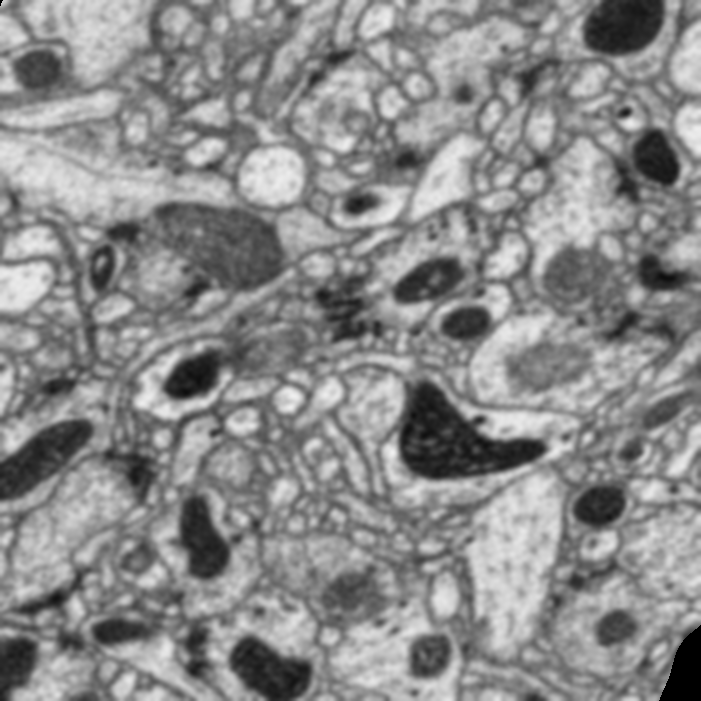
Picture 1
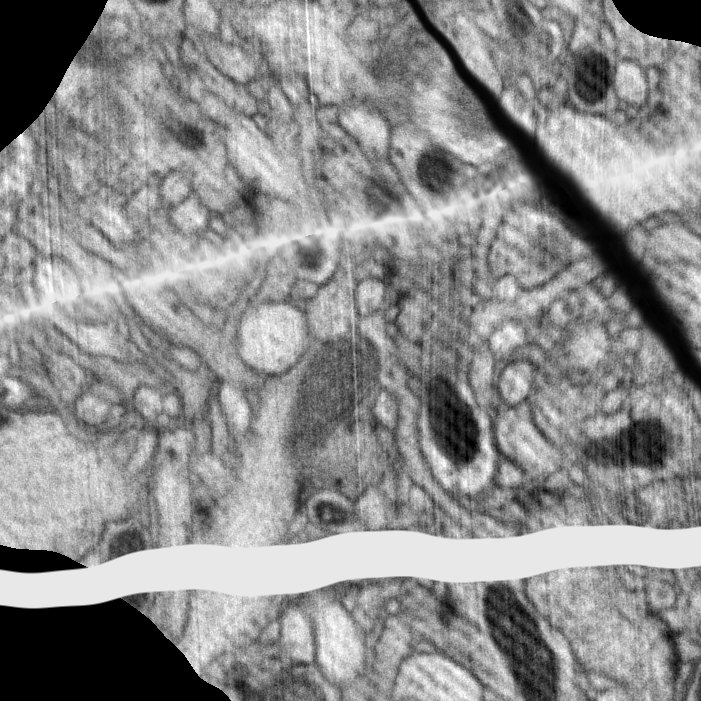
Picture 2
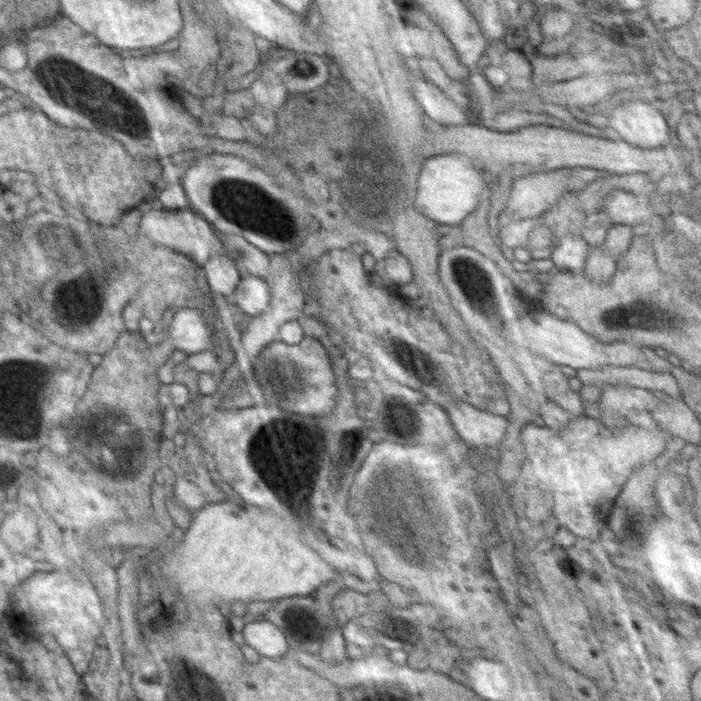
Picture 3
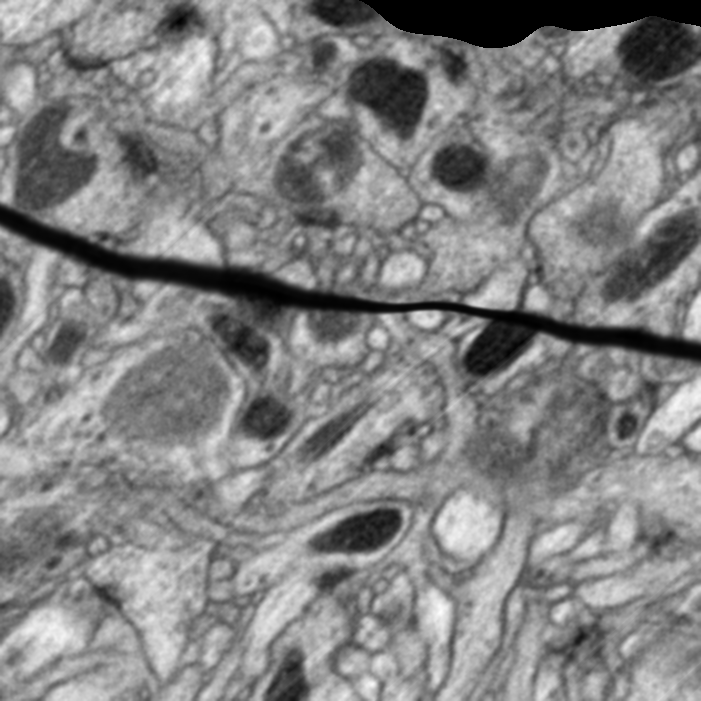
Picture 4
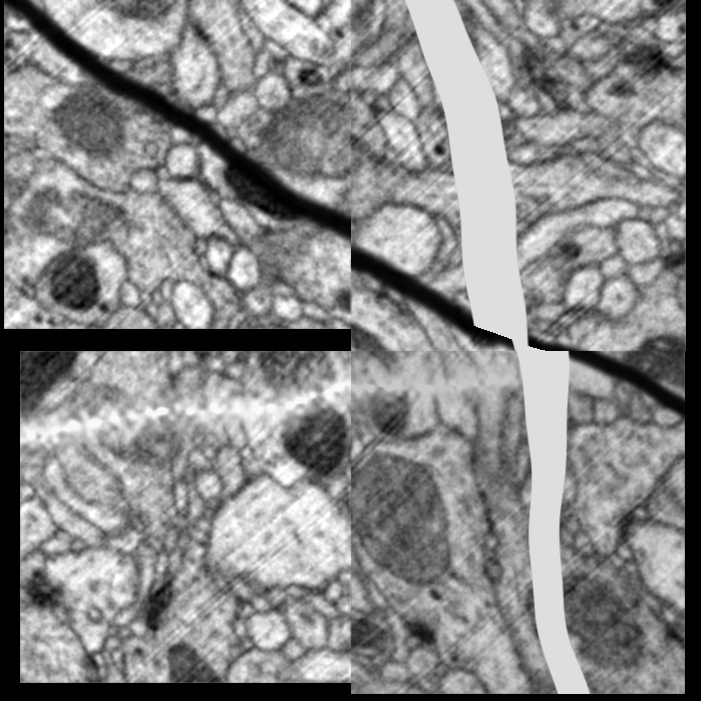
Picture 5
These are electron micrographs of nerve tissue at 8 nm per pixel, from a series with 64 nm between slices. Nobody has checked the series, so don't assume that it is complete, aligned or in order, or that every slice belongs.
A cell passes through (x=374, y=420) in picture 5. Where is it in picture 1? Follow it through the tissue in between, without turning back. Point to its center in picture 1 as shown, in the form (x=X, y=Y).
(x=464, y=322)

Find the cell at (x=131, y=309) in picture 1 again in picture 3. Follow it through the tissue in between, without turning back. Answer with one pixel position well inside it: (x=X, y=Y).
(x=268, y=91)

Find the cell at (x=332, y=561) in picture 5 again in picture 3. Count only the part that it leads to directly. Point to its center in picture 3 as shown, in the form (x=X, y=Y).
(x=230, y=553)

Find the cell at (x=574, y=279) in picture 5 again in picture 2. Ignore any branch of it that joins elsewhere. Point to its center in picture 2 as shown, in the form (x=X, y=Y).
(x=192, y=216)

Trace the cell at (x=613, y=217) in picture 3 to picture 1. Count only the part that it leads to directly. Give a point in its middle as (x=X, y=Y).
(x=380, y=19)

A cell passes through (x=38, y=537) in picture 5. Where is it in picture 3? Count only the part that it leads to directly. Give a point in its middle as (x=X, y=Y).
(x=20, y=530)

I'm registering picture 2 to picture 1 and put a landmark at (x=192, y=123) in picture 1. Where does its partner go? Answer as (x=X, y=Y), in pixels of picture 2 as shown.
(x=204, y=409)

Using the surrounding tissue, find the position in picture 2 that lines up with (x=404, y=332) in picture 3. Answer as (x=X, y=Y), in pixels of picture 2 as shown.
(x=403, y=234)

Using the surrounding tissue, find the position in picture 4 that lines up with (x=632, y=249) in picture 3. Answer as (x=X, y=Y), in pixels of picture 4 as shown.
(x=352, y=697)

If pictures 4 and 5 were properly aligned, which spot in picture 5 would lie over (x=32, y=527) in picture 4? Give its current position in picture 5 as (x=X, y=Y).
(x=581, y=615)

